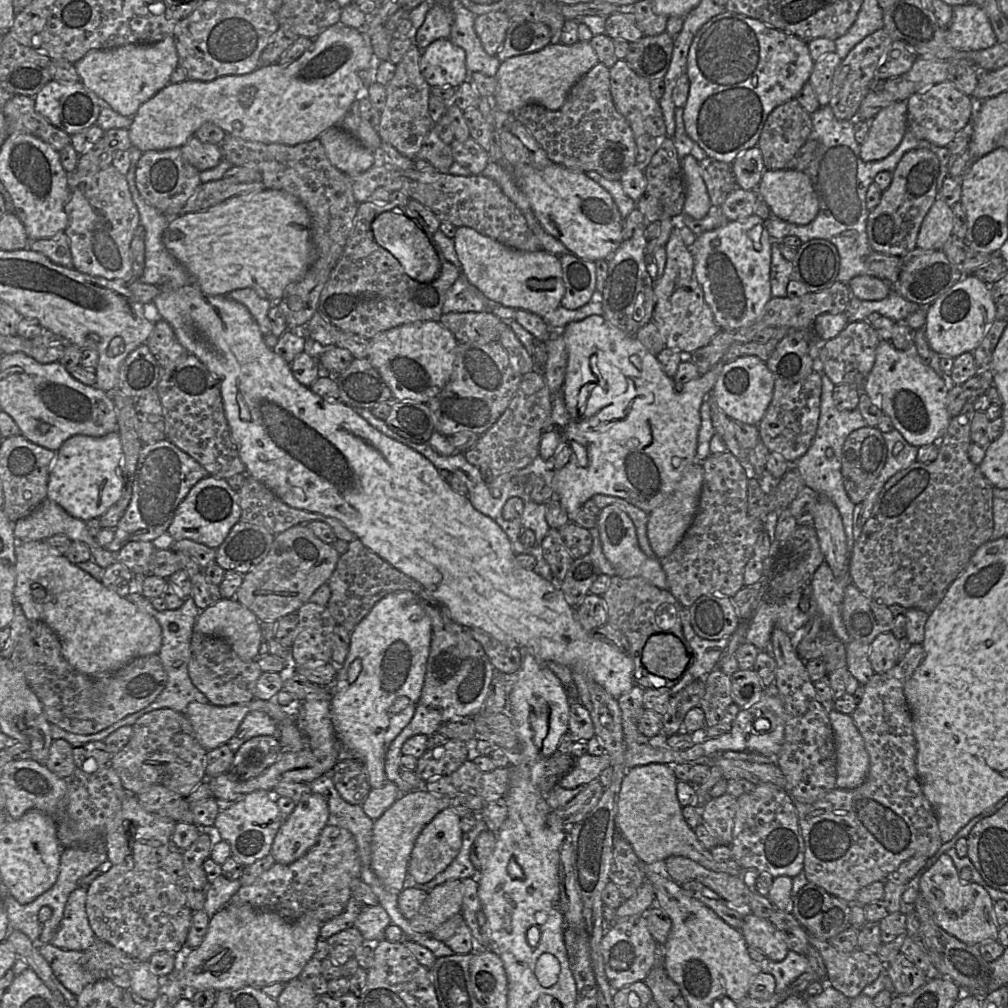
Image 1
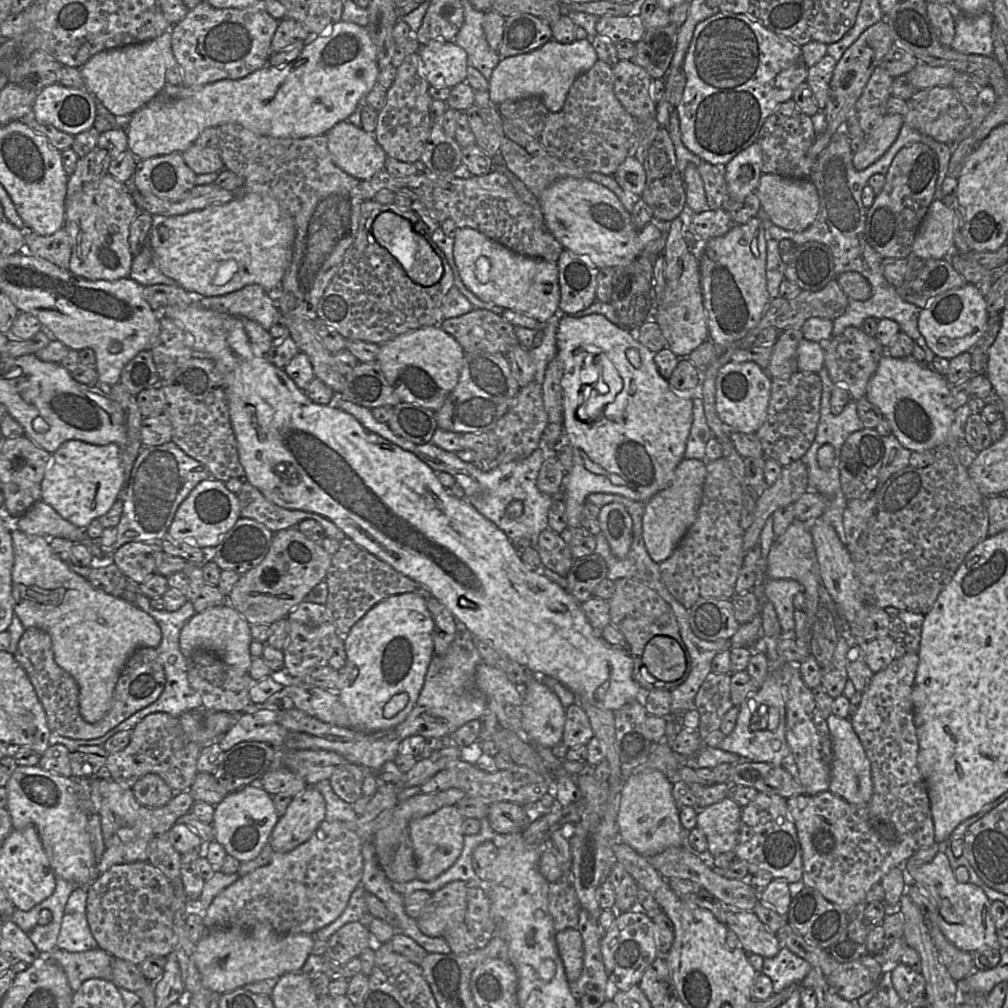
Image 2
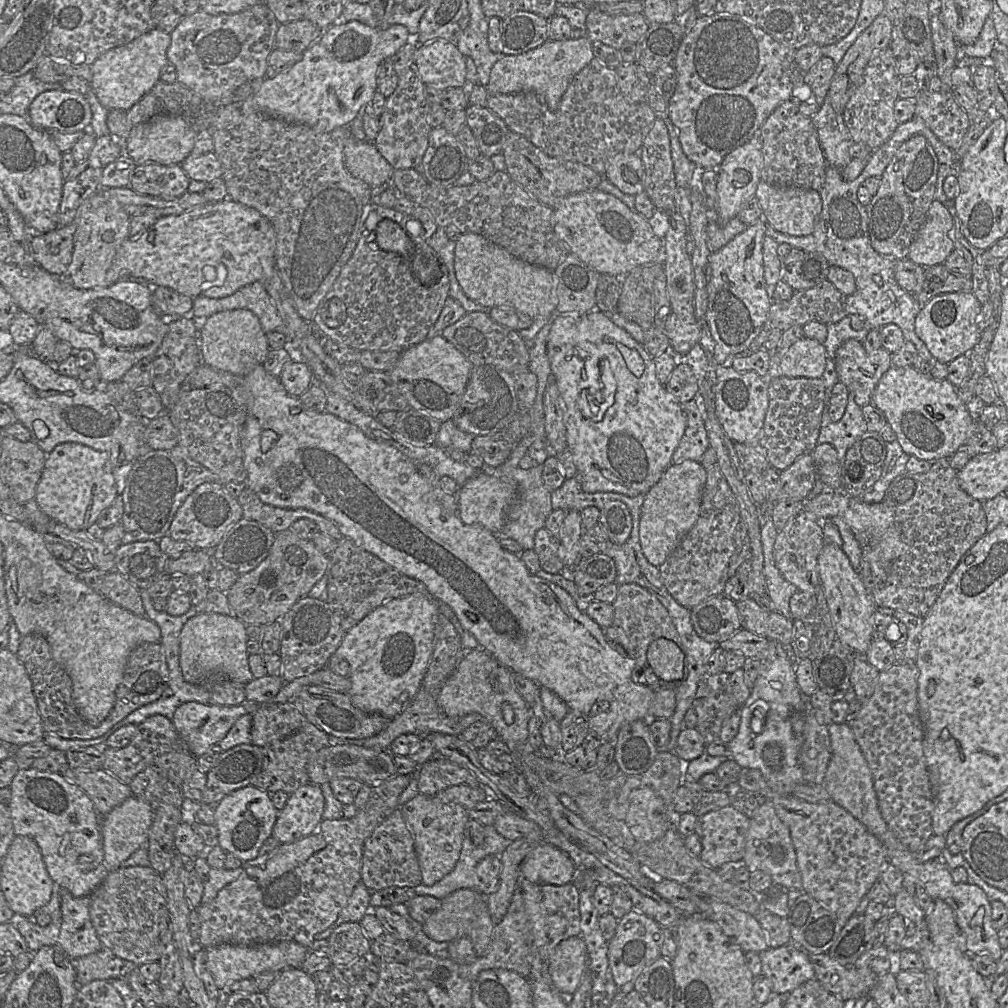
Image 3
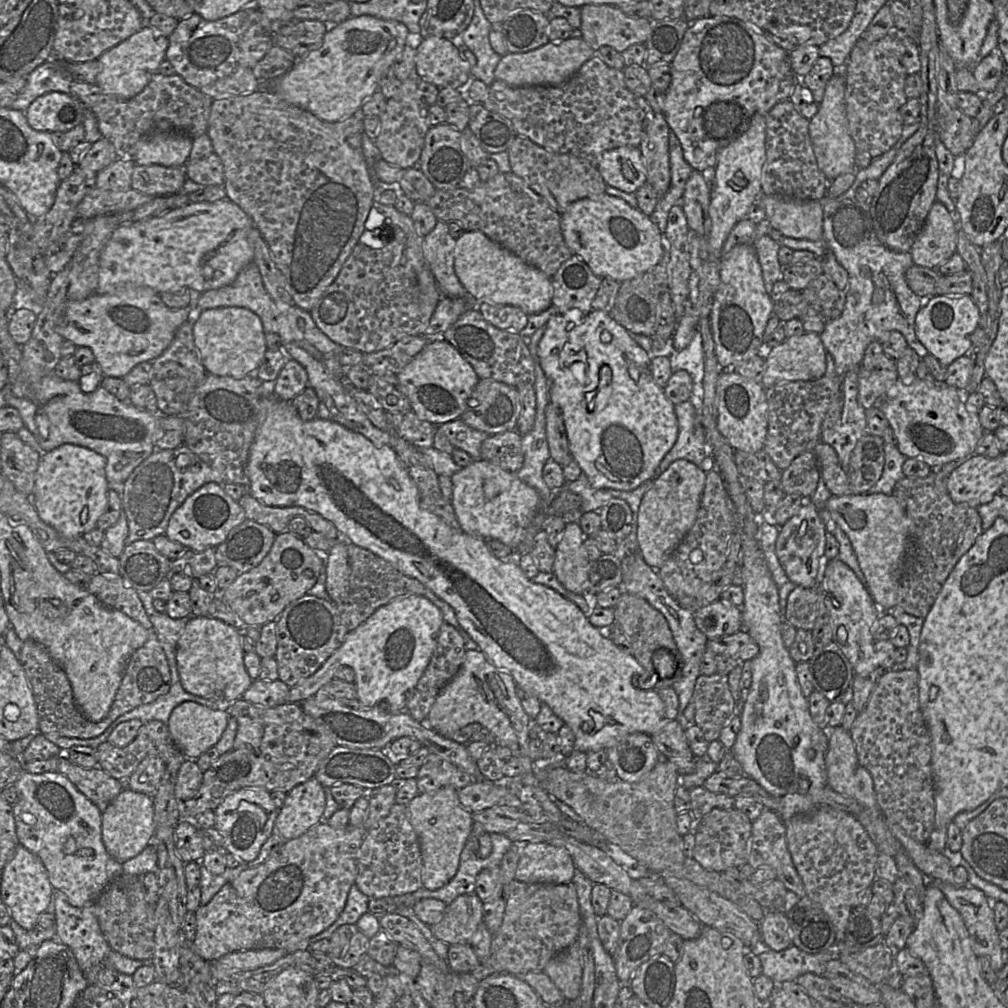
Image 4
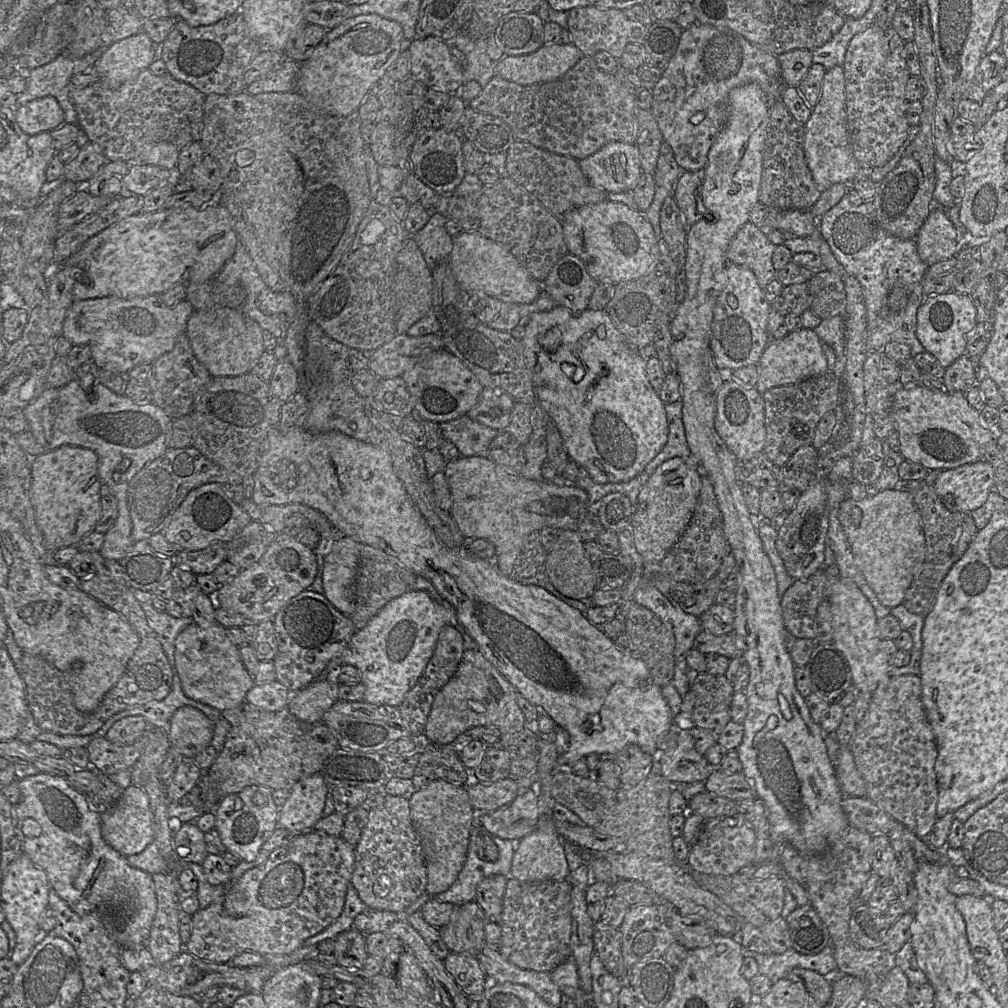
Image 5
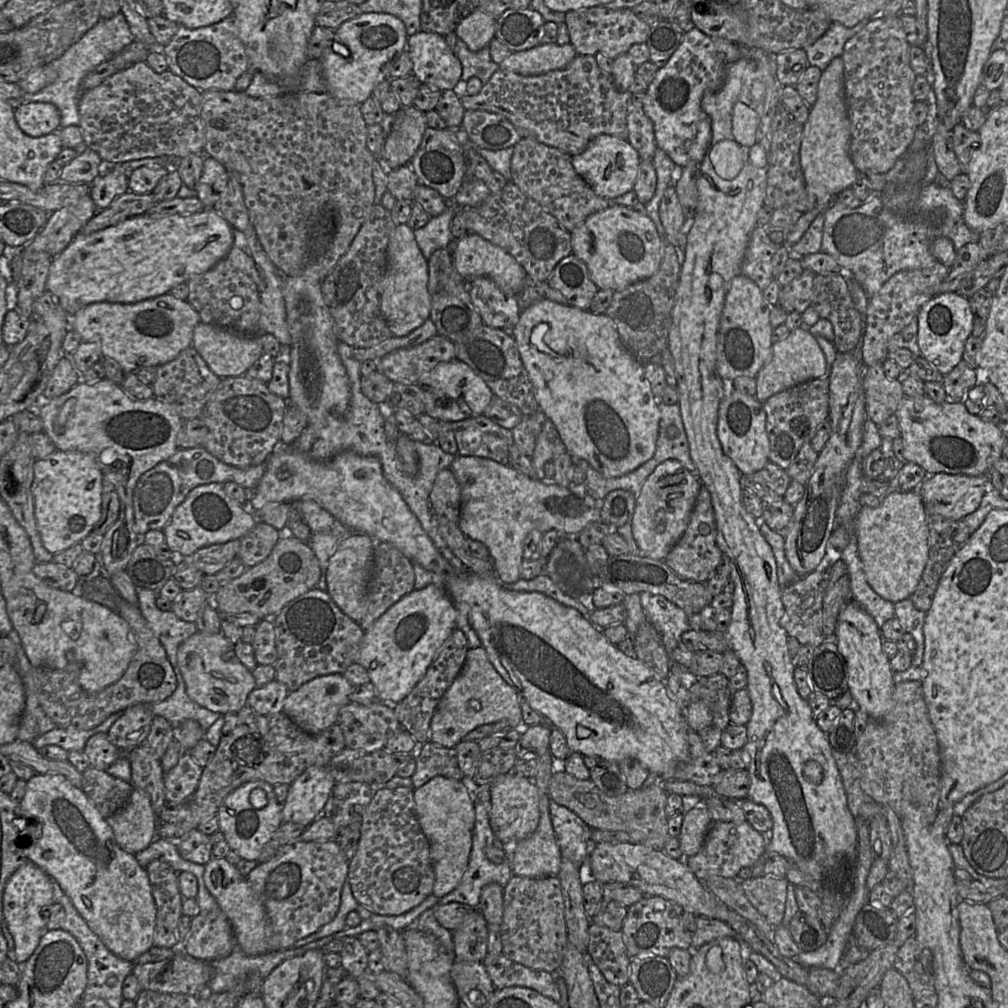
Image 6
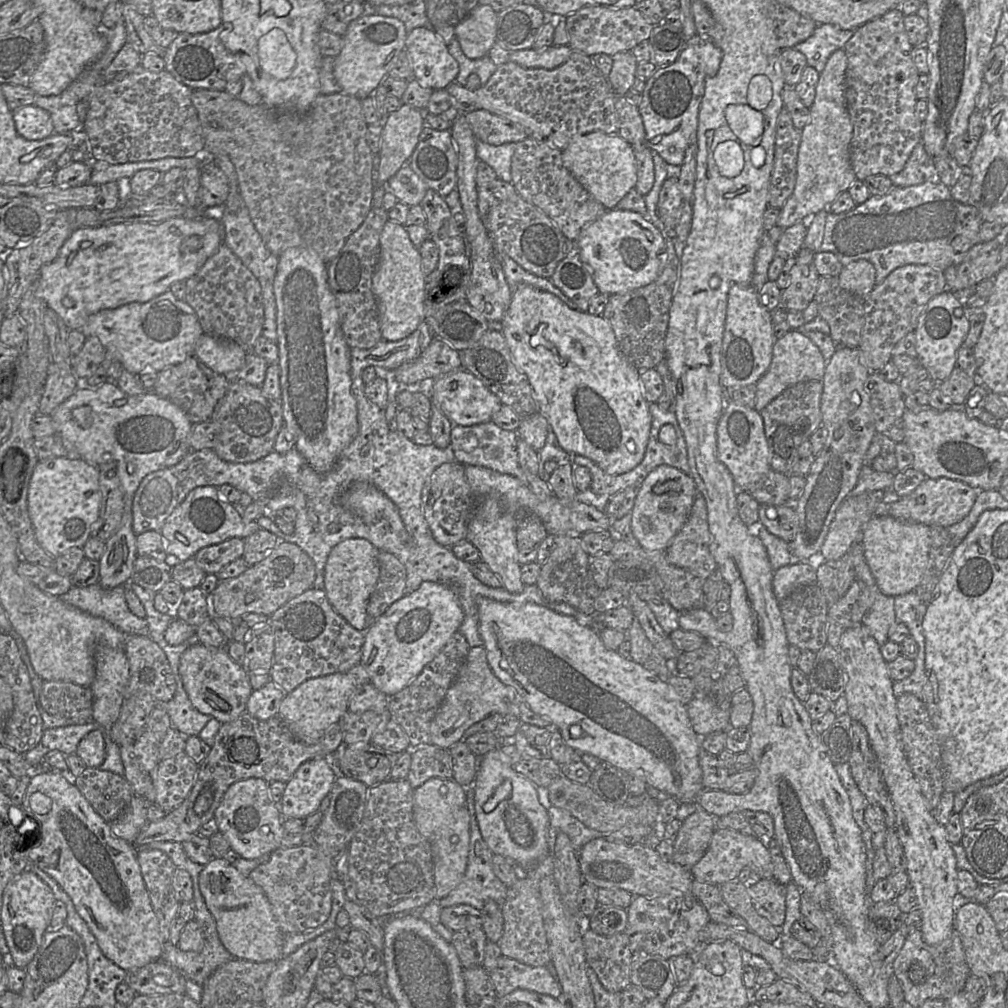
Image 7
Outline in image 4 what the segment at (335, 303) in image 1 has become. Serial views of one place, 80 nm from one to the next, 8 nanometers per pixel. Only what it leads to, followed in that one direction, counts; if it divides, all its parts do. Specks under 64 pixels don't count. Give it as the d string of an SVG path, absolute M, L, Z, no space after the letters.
M376 202L368 218L370 216L379 217L383 223L374 230L365 229L334 282L310 311L317 327L329 339L363 354L384 350L407 336L424 335L443 297L423 254L424 237L418 235L411 216L399 212L394 206Z

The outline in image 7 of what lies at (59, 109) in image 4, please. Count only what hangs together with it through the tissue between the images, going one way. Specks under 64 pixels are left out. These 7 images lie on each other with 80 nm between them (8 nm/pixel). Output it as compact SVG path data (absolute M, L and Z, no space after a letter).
M28 105L13 111L17 133L26 140L43 140L54 133L50 113L36 105Z

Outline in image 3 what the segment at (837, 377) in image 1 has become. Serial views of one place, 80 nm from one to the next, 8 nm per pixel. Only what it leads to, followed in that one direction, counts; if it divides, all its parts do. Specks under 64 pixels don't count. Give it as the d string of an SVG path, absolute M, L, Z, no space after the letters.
M855 339L838 348L833 362L839 382L846 385L860 407L872 403L879 380L892 367L891 354L883 347L867 353L863 343Z

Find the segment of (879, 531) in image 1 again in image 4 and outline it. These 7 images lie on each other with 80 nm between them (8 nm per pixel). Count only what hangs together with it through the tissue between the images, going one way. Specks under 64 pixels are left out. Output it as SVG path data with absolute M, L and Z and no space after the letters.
M932 468L931 473L924 478L904 476L896 483L892 493L911 519L911 545L900 579L901 599L897 605L906 613L922 619L928 615L943 584L959 559L973 546L983 532L982 519L977 508L966 503L955 503L947 490L948 475L938 469Z

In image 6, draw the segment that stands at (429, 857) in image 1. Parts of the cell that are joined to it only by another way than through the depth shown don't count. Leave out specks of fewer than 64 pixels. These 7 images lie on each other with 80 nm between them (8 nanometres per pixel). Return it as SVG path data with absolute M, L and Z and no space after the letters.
M435 776L424 785L414 789L415 810L421 831L430 845L430 858L434 869L433 895L441 898L454 890L465 873L472 846L472 833L475 823L475 811L468 781L457 781L444 776Z

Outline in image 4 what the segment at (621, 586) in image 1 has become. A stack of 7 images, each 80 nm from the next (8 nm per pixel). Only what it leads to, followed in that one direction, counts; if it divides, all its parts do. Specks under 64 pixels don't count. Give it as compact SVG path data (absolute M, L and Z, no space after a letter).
M622 592L615 606L615 623L631 644L631 655L644 668L645 673L632 678L632 684L642 689L654 689L658 691L663 687L671 687L674 678L662 679L657 674L653 662L653 653L660 648L669 650L677 659L679 666L680 654L673 639L666 618L656 610L647 600L636 595Z

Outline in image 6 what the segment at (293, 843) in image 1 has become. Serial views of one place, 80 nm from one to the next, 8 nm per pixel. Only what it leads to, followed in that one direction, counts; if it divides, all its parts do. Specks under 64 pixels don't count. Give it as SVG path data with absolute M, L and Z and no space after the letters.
M325 767L307 768L289 785L288 795L282 804L283 822L309 826L322 815L335 784Z

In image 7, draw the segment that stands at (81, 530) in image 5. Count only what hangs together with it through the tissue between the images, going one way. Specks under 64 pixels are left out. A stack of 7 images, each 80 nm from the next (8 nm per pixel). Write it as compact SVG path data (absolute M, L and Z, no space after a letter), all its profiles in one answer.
M55 457L39 460L28 488L28 512L39 545L53 558L73 547L83 547L91 537L92 525L98 520L101 505L99 470L79 457Z

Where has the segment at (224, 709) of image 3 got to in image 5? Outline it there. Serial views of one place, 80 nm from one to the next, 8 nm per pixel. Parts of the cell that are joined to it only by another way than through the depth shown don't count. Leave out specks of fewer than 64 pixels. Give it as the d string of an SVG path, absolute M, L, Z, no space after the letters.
M182 706L170 721L169 741L184 757L194 758L211 745L215 722L192 706Z

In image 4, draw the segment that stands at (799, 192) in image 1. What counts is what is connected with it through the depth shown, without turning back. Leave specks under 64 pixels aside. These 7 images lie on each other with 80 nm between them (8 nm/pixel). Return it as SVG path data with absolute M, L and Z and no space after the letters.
M761 194L766 219L784 236L809 241L823 238L823 206L818 200L797 201Z

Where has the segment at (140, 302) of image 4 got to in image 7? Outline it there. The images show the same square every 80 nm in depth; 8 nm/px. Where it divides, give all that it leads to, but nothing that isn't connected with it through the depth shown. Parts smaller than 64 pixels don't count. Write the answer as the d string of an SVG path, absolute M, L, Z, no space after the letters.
M170 290L146 303L130 303L115 309L104 309L92 314L80 331L88 337L97 337L103 347L115 354L123 368L132 374L140 375L146 370L160 372L163 369L183 362L195 352L198 339L203 334L193 308L180 301Z

